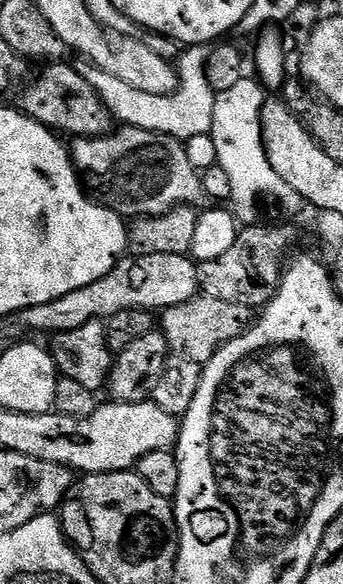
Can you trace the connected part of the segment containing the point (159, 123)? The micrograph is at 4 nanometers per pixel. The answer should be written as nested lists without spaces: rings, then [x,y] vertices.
[[[192,45],[185,51],[187,52],[176,63],[177,87],[170,95],[142,93],[91,65],[85,66],[86,69],[83,68],[82,74],[88,86],[96,92],[97,99],[112,112],[121,124],[153,131],[159,135],[168,135],[172,139],[187,141],[190,137],[207,135],[211,132],[216,92],[210,89],[206,81],[207,48],[202,45]]]

